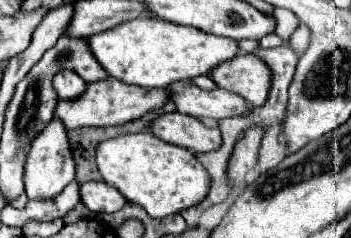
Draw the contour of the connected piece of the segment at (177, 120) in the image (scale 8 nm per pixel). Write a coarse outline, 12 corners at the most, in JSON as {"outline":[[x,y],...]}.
{"outline":[[161,112],[151,132],[195,154],[221,146],[221,132],[181,112]]}

